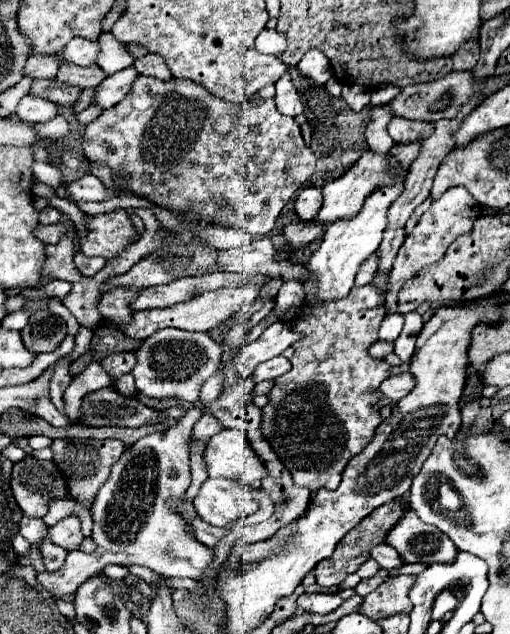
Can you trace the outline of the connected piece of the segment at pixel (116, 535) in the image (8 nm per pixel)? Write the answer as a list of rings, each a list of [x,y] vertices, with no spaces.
[[[188,408],[176,426],[148,434],[124,450],[90,506],[96,550],[90,554],[68,552],[58,572],[38,574],[40,584],[54,598],[74,594],[86,578],[106,564],[140,564],[166,578],[202,578],[202,572],[212,562],[212,552],[188,532],[184,518],[166,504],[168,500],[180,500],[190,486],[190,434],[200,416],[198,408]]]

